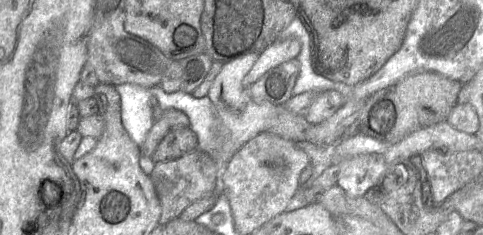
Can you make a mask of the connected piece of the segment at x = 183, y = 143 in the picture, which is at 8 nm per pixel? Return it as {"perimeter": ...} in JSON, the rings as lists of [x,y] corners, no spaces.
{"perimeter":[[[171,127],[152,155],[155,163],[176,159],[198,149],[196,133],[190,127]]]}

